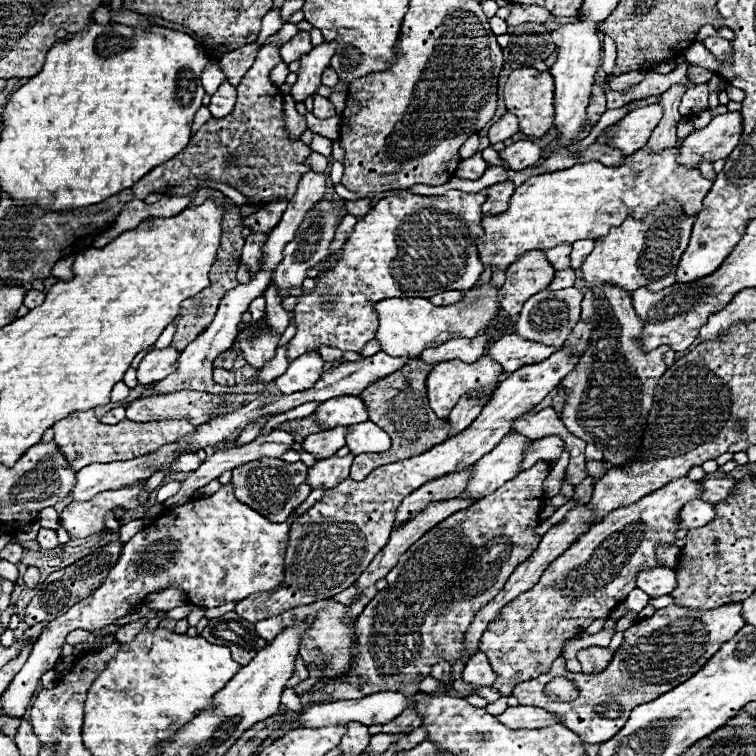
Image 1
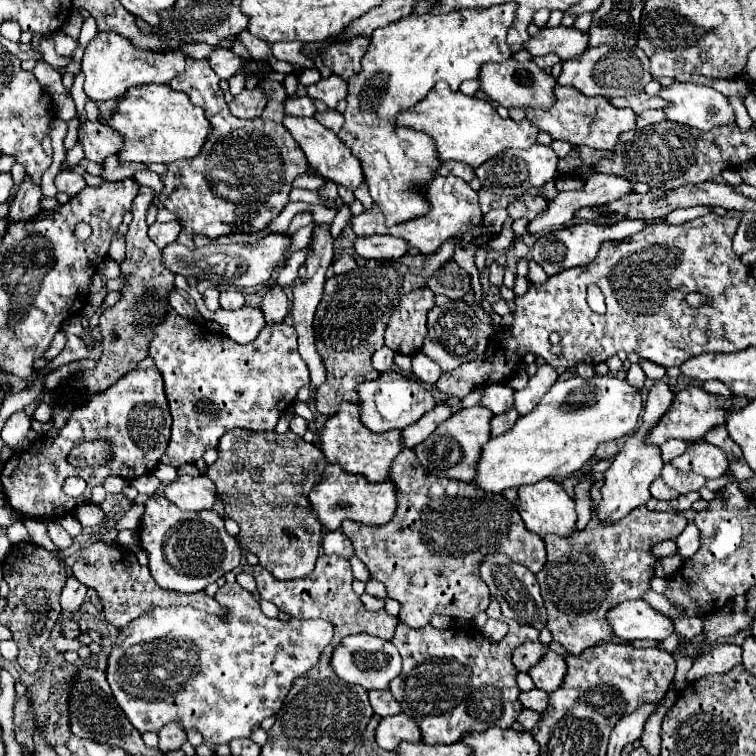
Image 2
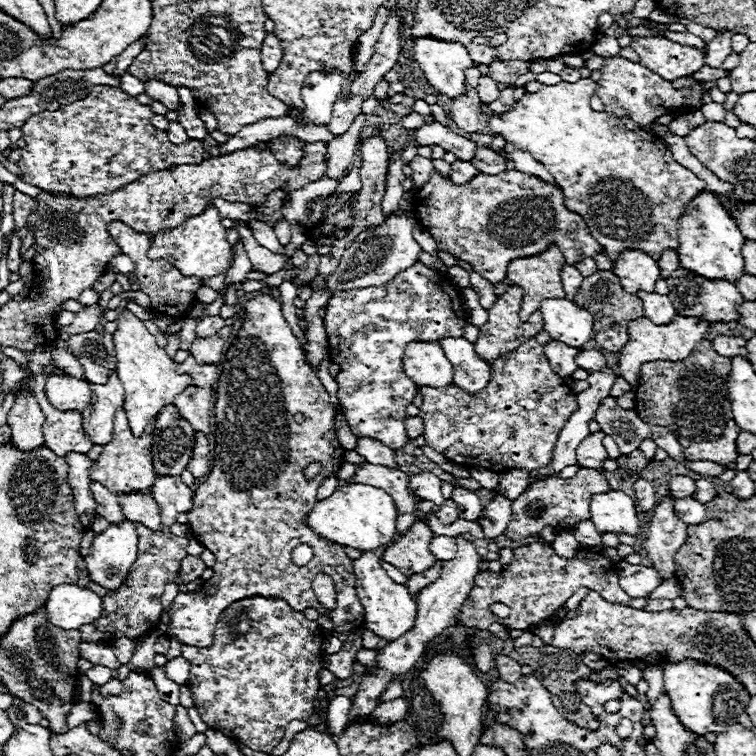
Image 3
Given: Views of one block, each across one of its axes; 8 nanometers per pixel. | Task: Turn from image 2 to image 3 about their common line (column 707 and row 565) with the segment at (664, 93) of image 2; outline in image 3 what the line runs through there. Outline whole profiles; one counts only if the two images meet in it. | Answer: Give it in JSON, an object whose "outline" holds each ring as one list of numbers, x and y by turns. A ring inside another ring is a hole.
{"outline":[[132,522,114,526,110,524,100,536,94,538,86,560,86,570,92,582,106,590,120,588,126,580,130,566,138,556,138,536]]}

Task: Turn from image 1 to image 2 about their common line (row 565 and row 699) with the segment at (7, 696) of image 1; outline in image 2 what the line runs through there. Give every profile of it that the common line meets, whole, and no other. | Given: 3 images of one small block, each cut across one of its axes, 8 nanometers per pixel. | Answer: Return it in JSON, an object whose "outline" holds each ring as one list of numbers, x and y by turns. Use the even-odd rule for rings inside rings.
{"outline":[[238,582,234,584,224,584,222,588,218,588,216,592,216,602,226,610,226,616,216,616,216,614,208,614,208,612,202,612,202,610,196,610,196,608,190,608,190,606,172,606,172,608,154,608,152,612,148,614,142,614,140,618,132,620,126,628,120,630,118,634,118,640,110,652,110,658,108,658,108,670,106,670,106,678,110,682,110,688,112,688,112,694,118,702,118,706,124,710,124,714,128,716,128,720,132,722,132,726,138,730,138,732,160,732,168,722,180,722,180,726,184,728,184,732,188,730,198,730,202,736,204,736,204,742,206,744,212,744,212,746,218,746,218,744,226,744,230,742,232,738,248,738,256,728,260,728,260,722,268,716,274,716,284,698,288,696,290,692,290,686,292,682,302,676,306,670,310,670,312,666,316,666,316,662,320,660,320,654,322,650,332,642,332,624,326,622,326,620,278,620,278,618,268,618,262,608,260,608,260,602,254,600,252,592,244,590]]}

